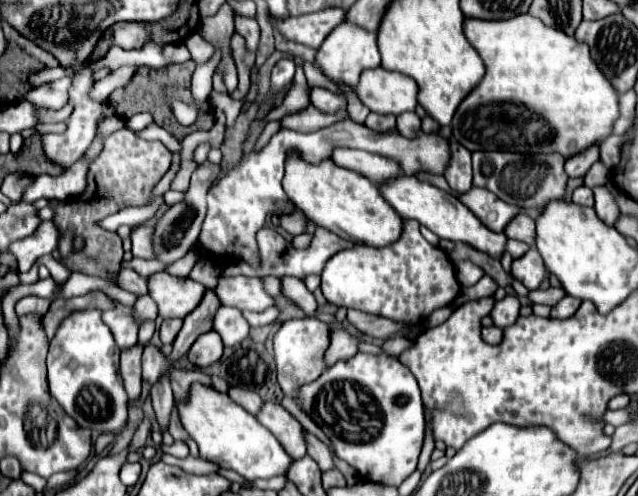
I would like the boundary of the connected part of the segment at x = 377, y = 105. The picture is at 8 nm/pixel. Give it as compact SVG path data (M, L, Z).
M379 66L375 70L363 72L359 84L355 86L355 92L371 112L399 116L417 108L419 88L409 76L387 72Z

